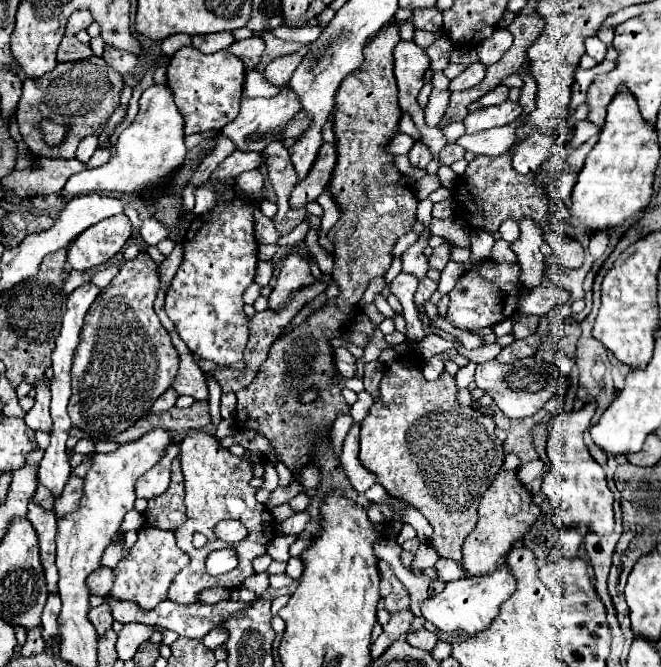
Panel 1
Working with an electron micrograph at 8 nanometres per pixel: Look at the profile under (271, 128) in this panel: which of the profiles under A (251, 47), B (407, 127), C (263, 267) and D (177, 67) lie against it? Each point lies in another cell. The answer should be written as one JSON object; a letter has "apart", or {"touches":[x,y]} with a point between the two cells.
{"A":"apart","B":"apart","C":"apart","D":{"touches":[236,114]}}

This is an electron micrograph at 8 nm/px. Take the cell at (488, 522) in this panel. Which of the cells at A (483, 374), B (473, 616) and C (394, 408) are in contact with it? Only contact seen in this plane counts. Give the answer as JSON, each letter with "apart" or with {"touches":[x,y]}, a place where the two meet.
{"A":"apart","B":{"touches":[486,574]},"C":{"touches":[477,515]}}

